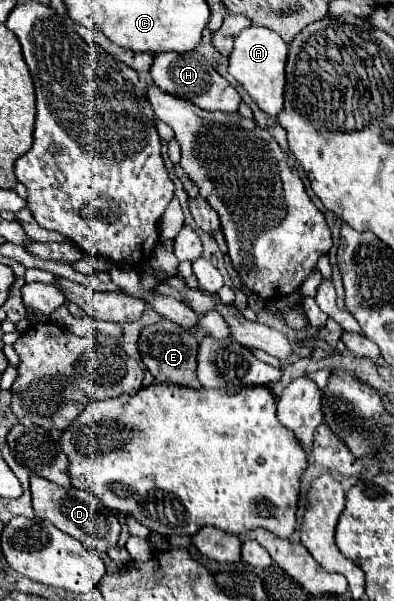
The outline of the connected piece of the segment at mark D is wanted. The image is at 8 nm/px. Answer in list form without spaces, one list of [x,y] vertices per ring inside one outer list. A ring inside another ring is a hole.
[[[32,477],[30,489],[32,489],[32,507],[40,519],[48,519],[52,525],[68,533],[70,537],[78,539],[82,545],[86,545],[86,549],[92,549],[96,555],[106,557],[106,551],[110,547],[116,547],[120,537],[120,521],[116,513],[106,509],[102,503],[98,503],[90,493],[74,489],[74,487],[64,489],[42,477]]]

